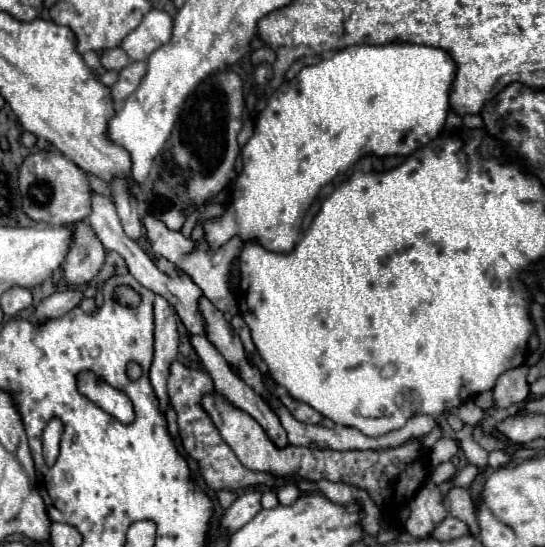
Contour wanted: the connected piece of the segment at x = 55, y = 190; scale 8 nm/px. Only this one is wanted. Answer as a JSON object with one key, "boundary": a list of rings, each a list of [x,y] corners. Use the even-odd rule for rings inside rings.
{"boundary":[[[42,150],[30,154],[20,168],[18,188],[24,212],[36,222],[48,222],[52,226],[76,224],[88,218],[88,214],[92,212],[92,202],[90,202],[92,188],[88,182],[88,174],[60,152]]]}

